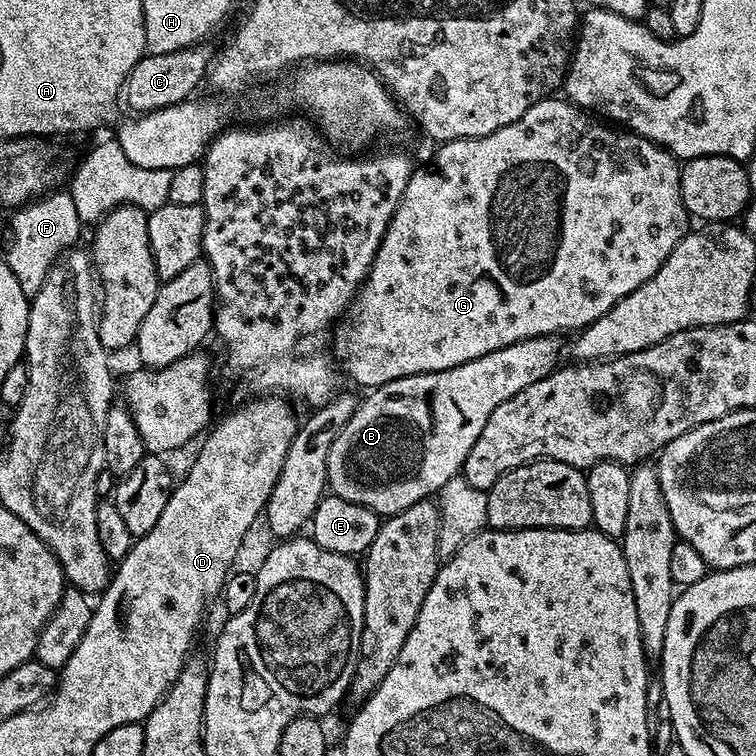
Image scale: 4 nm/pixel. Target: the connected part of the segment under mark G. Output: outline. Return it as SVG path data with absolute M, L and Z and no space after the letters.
M549 98L530 106L530 110L526 110L518 122L510 122L510 126L502 126L488 136L441 143L432 161L425 168L417 167L413 171L410 182L406 182L398 210L378 246L372 269L360 285L350 311L335 325L330 340L331 351L347 379L349 376L354 383L361 384L364 390L371 390L398 378L450 370L474 358L482 358L482 354L502 350L511 344L521 344L535 336L575 333L602 318L602 314L626 298L626 294L638 290L638 286L654 278L662 262L670 258L674 246L682 242L682 238L690 231L690 217L682 202L681 165L677 157L637 132L621 130L601 122L595 115L577 108L567 98L556 99Z

